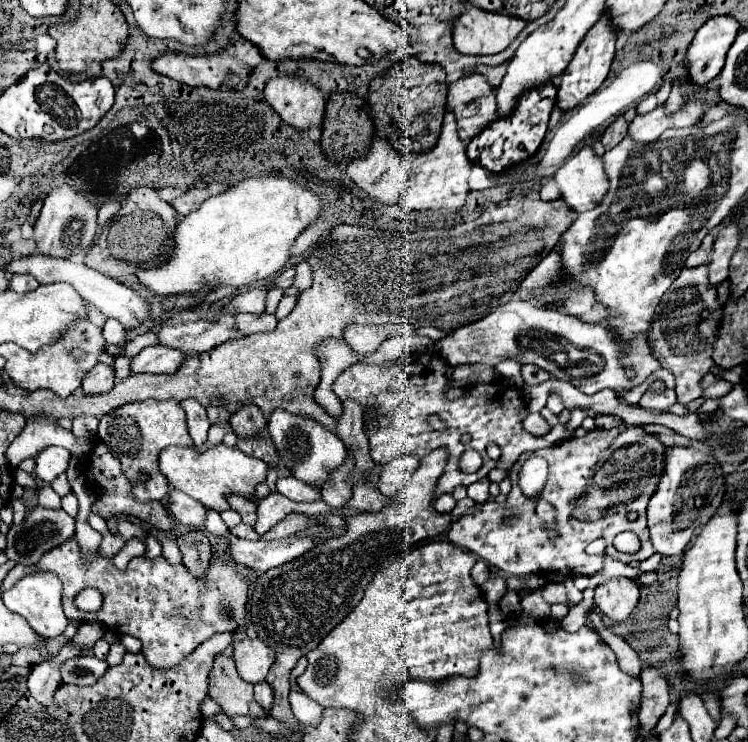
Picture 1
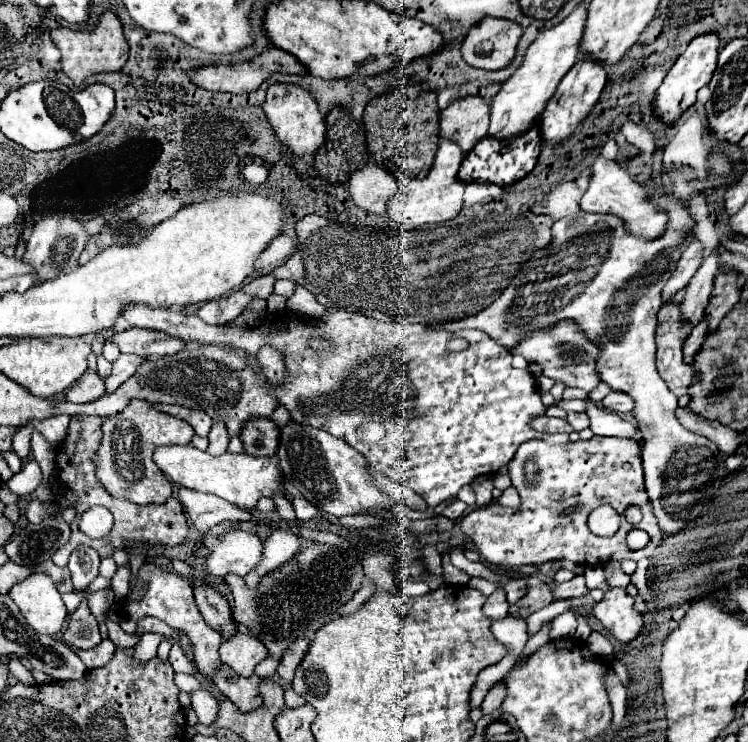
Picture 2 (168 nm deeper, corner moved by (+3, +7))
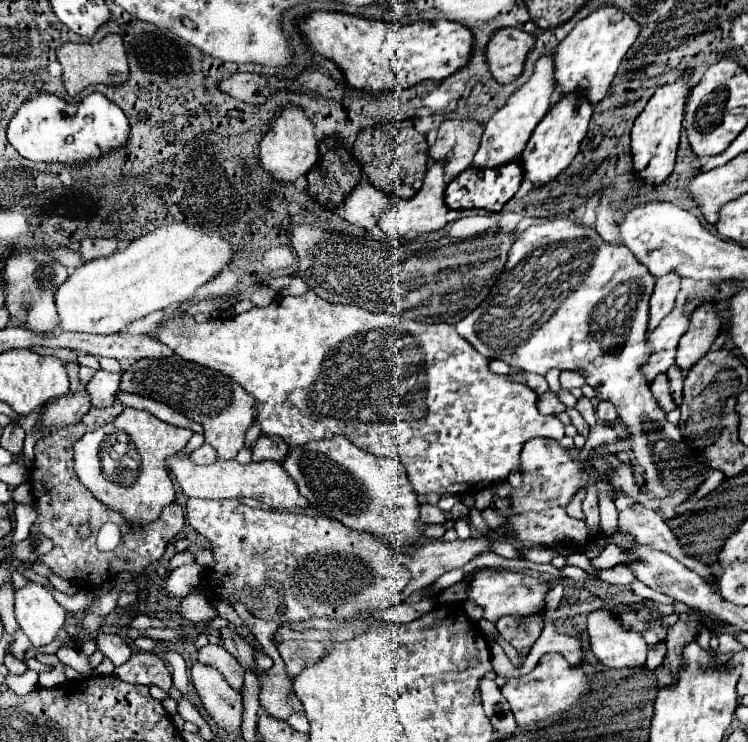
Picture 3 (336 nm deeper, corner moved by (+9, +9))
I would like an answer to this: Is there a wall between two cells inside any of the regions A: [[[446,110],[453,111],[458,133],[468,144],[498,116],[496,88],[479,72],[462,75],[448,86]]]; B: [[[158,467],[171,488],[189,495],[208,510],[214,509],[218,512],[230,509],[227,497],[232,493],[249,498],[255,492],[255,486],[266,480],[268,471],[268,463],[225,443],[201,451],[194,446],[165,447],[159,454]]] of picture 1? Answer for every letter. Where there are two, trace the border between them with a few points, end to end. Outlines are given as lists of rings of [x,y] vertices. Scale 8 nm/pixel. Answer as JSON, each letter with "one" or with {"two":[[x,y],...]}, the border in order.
{"A":"one","B":"one"}

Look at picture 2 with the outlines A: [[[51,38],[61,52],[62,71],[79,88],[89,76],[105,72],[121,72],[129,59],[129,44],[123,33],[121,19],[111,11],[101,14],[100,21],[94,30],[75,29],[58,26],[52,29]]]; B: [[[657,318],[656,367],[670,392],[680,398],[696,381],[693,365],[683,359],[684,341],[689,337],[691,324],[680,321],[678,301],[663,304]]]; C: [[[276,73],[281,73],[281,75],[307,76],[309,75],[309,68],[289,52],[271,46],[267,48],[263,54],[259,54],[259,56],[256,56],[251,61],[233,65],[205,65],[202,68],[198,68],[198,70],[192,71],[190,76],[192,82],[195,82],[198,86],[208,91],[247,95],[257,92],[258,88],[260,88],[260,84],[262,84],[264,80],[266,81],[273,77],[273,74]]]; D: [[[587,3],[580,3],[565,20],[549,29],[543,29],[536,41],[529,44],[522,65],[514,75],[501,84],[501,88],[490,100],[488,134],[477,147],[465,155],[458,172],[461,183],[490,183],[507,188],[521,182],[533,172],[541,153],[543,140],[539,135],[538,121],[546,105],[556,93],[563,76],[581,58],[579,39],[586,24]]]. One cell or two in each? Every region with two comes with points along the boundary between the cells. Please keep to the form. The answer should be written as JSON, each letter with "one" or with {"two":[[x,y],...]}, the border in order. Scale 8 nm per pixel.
{"A":"one","B":"one","C":"one","D":{"two":[[537,124],[515,138],[495,139],[489,135],[487,136]]}}

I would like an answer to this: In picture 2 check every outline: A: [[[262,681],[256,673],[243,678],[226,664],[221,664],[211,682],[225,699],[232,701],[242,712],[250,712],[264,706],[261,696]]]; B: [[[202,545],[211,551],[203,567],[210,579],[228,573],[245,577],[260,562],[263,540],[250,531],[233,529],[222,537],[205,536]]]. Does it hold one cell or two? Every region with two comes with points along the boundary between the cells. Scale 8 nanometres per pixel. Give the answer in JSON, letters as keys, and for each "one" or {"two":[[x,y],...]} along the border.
{"A":"one","B":"one"}

